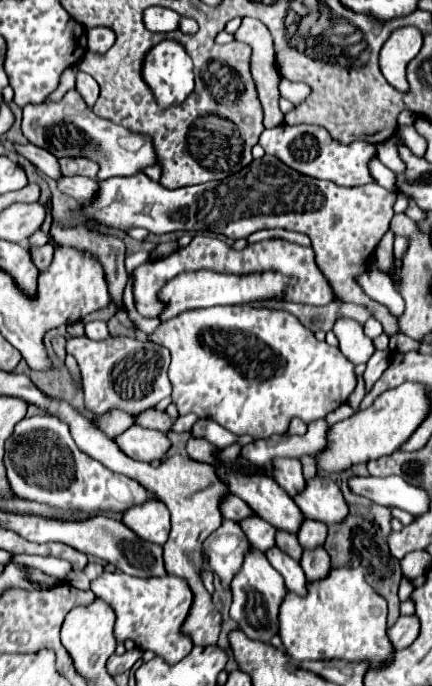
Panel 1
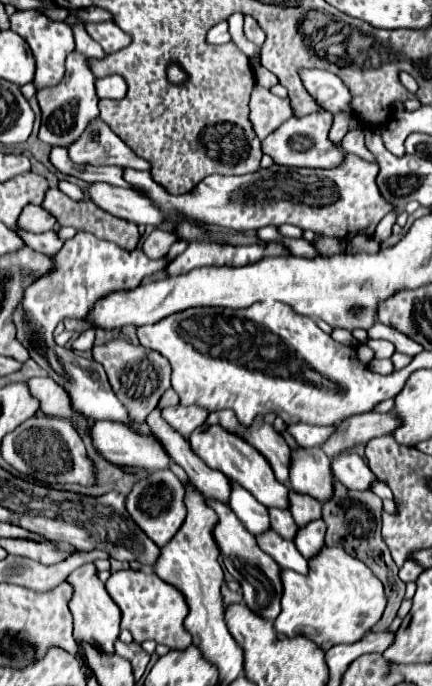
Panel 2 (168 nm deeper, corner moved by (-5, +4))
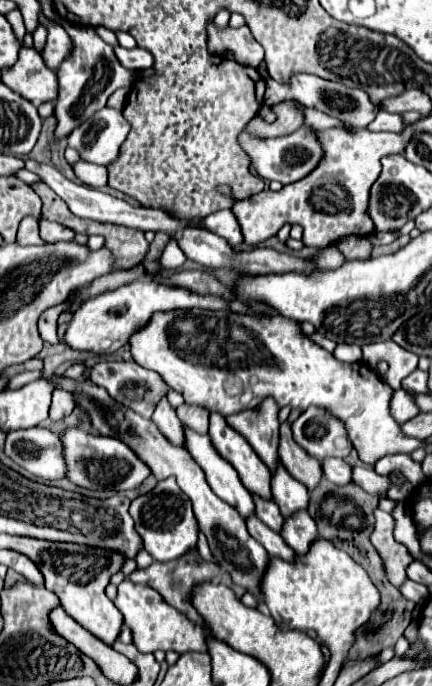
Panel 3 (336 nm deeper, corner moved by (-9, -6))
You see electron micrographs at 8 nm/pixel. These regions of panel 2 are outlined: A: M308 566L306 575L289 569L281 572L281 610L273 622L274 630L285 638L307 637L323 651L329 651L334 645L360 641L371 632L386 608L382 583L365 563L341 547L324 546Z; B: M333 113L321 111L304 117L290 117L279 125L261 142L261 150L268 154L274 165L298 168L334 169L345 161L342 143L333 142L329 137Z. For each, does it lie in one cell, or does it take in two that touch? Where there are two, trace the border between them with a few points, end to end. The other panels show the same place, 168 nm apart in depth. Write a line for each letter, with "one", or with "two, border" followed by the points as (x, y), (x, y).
A: one
B: one

